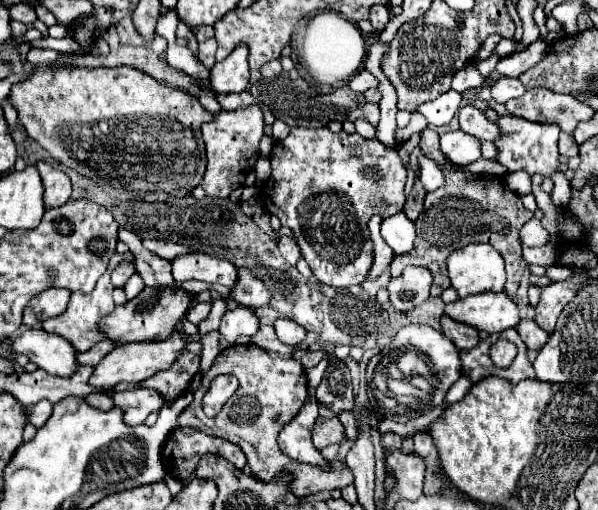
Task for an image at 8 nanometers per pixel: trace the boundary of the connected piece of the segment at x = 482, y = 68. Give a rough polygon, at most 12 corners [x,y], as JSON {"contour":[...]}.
{"contour":[[492,54],[486,60],[474,62],[480,76],[486,80],[496,68],[500,56]]}

